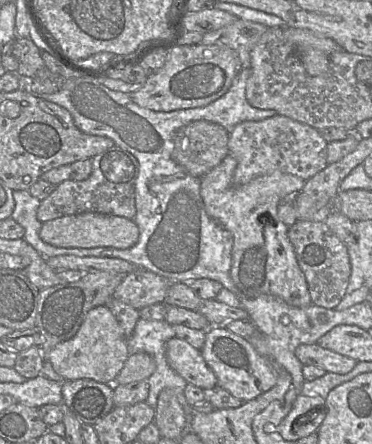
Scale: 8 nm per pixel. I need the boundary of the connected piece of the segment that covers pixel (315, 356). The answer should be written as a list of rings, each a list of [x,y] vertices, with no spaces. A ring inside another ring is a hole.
[[[301,344],[295,355],[303,365],[312,365],[327,372],[346,374],[356,366],[355,359],[349,358],[316,344]]]

